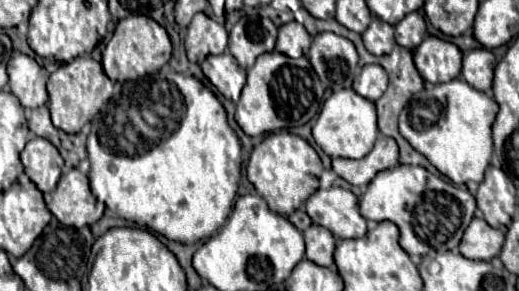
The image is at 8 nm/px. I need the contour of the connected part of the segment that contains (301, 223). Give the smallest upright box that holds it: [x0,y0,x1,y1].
[288,208,312,230]

